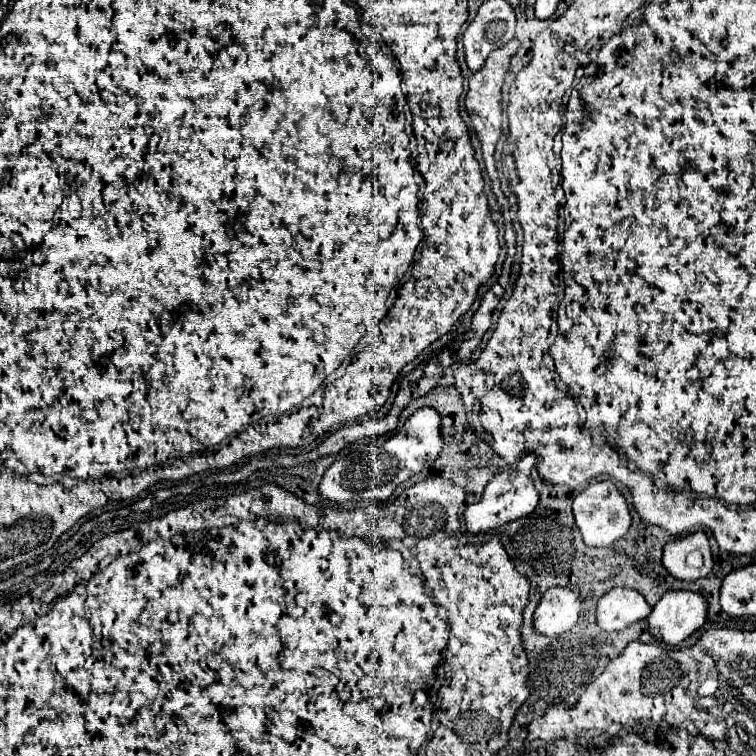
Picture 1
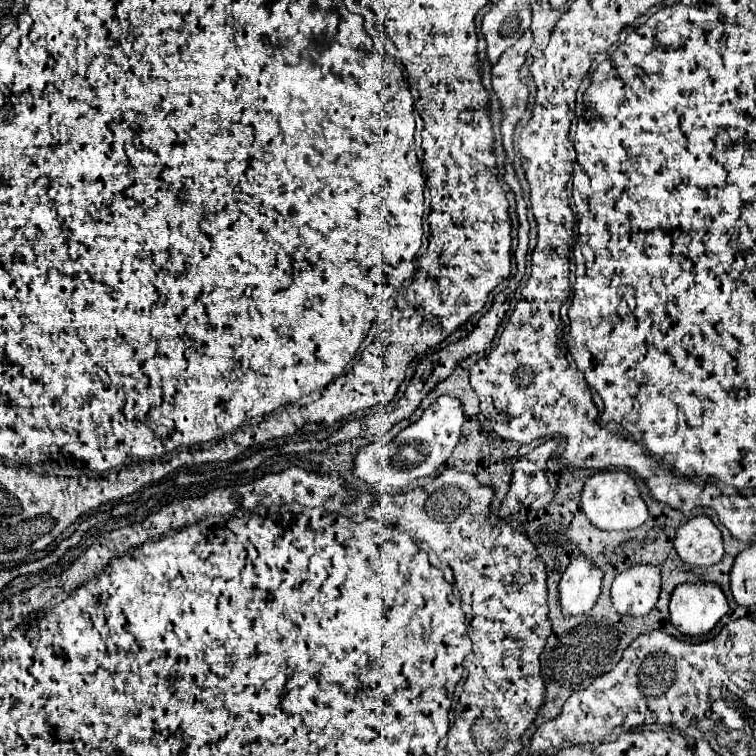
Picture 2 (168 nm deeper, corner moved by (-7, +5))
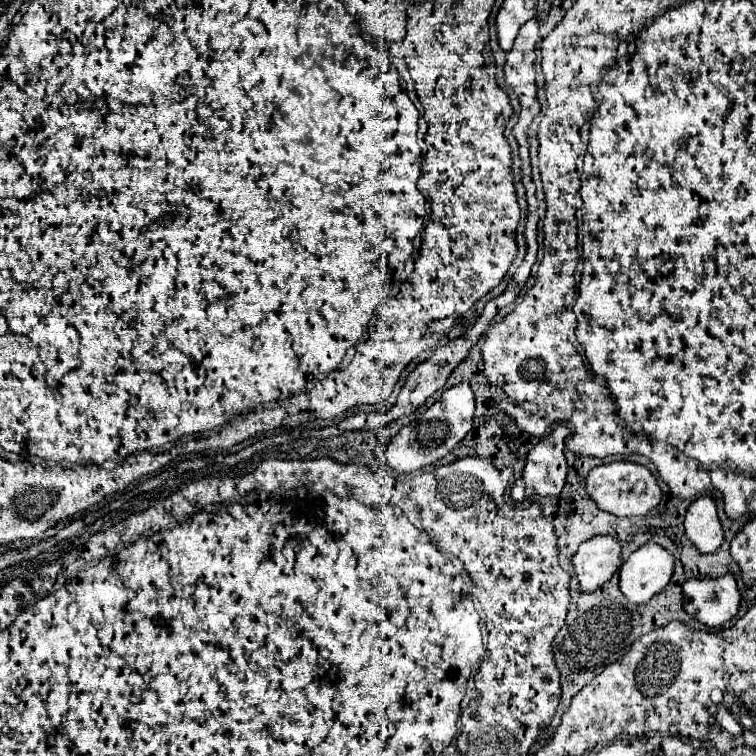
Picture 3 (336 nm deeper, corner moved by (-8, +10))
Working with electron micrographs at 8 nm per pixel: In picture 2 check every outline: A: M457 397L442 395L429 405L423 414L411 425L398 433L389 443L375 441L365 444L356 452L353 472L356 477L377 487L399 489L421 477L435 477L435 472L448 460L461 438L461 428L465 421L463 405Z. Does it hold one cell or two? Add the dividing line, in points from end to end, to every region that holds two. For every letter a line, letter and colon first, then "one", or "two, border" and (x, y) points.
A: one

